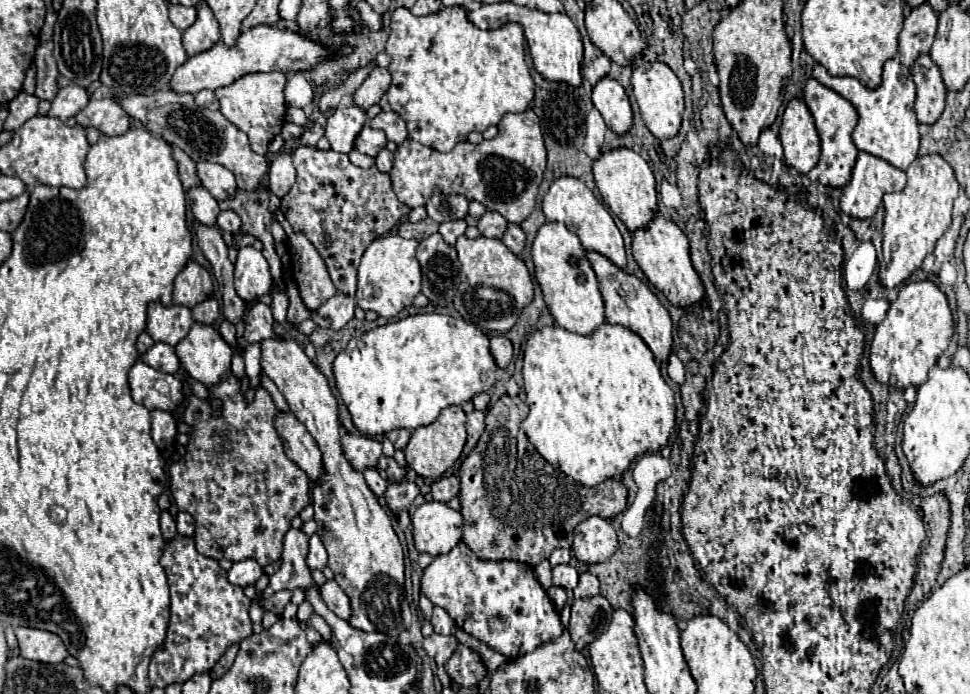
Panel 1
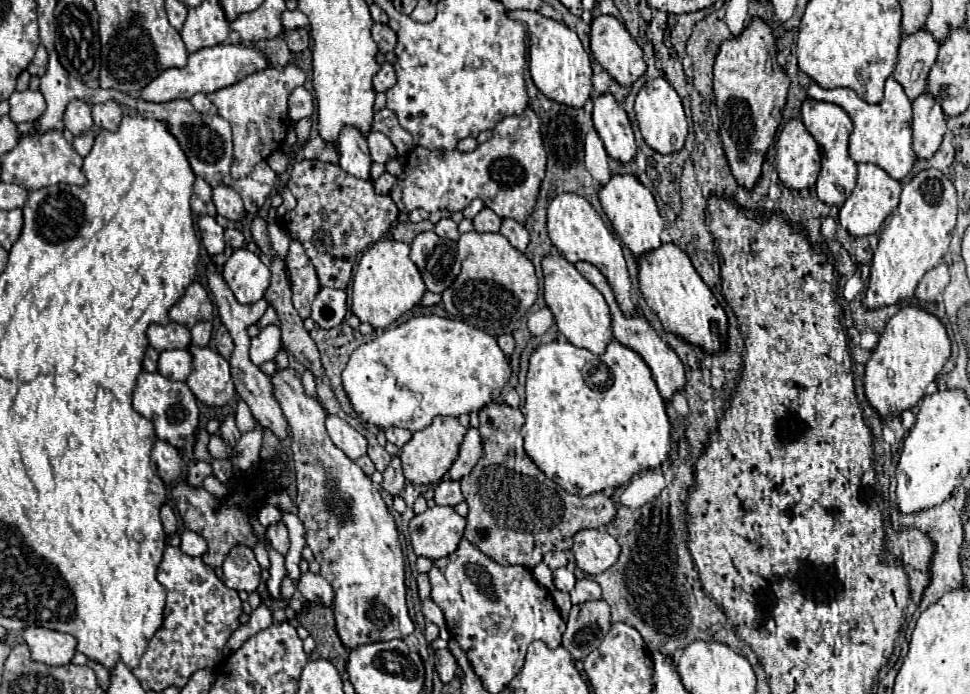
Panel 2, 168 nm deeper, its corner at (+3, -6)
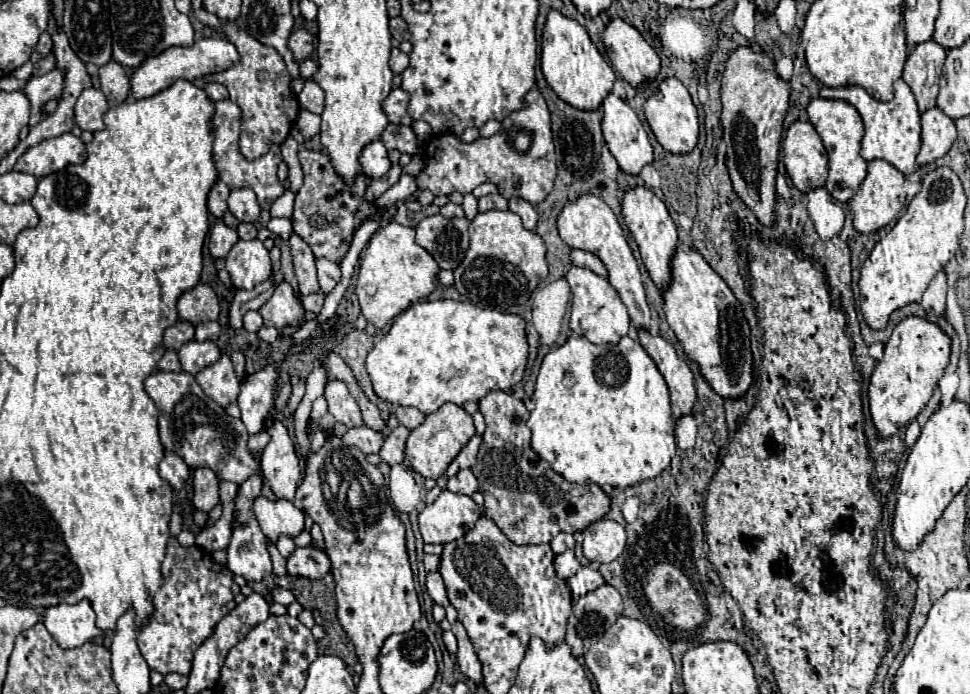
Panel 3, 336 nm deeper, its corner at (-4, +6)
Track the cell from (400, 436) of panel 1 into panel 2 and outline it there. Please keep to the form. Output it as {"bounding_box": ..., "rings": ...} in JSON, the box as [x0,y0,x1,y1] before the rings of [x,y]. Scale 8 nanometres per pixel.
{"bounding_box":[385,427,411,447],"rings":[[[389,427],[385,429],[385,435],[387,435],[387,441],[389,443],[395,443],[397,447],[403,447],[409,439],[411,439],[411,431],[409,429],[399,429],[399,427]]]}

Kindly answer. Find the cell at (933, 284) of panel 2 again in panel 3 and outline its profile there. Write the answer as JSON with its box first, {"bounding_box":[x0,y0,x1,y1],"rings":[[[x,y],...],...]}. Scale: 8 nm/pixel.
{"bounding_box":[920,269,948,315],"rings":[[[944,269],[938,271],[934,275],[934,279],[930,281],[928,289],[922,295],[920,303],[932,315],[944,315],[944,309],[946,309],[946,279],[948,279],[948,275],[944,273]]]}

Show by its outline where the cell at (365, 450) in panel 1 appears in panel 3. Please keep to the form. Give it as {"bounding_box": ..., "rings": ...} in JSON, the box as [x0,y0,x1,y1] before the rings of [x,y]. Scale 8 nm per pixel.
{"bounding_box":[324,381,364,429],"rings":[[[330,381],[330,383],[326,383],[324,397],[328,401],[328,411],[332,413],[332,417],[338,423],[346,425],[348,429],[364,425],[362,413],[360,413],[356,401],[350,397],[350,393],[348,393],[348,389],[346,389],[346,385],[342,381]]]}

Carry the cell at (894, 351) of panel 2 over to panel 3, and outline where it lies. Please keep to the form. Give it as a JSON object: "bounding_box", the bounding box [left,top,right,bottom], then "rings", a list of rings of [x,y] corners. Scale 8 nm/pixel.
{"bounding_box":[868,317,952,437],"rings":[[[904,317],[892,331],[882,359],[876,363],[872,381],[868,387],[870,415],[882,437],[896,435],[900,427],[908,425],[924,409],[938,379],[944,375],[950,361],[952,339],[944,329],[922,317]]]}

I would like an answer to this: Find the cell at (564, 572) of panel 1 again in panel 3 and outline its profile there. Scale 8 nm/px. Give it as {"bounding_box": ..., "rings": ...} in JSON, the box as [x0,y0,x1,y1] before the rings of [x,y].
{"bounding_box":[554,551,580,579],"rings":[[[564,551],[562,555],[554,557],[554,567],[556,567],[556,575],[558,577],[570,579],[580,569],[580,563],[574,557],[574,551]]]}

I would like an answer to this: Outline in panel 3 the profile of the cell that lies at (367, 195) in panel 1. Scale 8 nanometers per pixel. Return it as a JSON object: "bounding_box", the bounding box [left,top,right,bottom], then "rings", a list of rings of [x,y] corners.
{"bounding_box":[292,149,386,265],"rings":[[[302,149],[298,153],[298,159],[304,171],[304,185],[300,187],[294,201],[294,215],[292,215],[294,233],[298,233],[310,245],[316,257],[324,257],[340,265],[350,249],[356,229],[370,219],[380,219],[382,213],[386,213],[386,207],[378,209],[376,199],[374,201],[364,199],[366,189],[368,189],[364,173],[358,173],[354,177],[354,183],[348,185],[334,171],[330,157],[326,153]]]}

